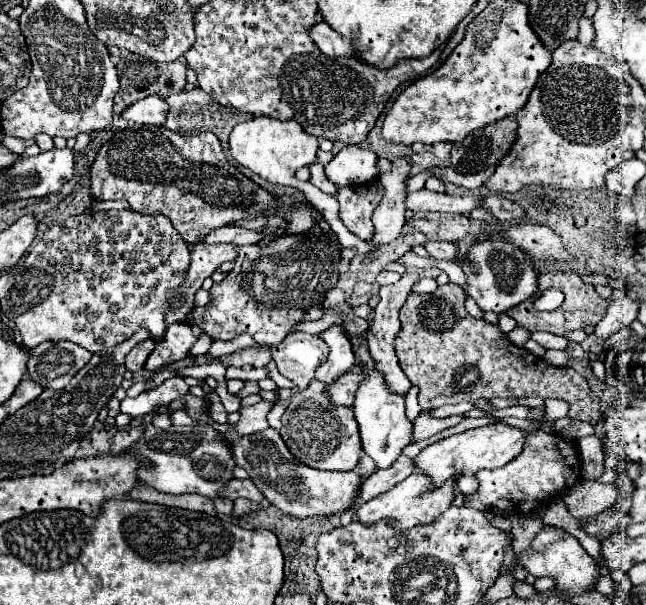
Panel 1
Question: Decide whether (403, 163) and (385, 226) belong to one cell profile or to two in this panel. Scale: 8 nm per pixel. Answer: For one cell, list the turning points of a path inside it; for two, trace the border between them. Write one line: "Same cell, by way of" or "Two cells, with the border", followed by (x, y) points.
Same cell, by way of (392, 193)

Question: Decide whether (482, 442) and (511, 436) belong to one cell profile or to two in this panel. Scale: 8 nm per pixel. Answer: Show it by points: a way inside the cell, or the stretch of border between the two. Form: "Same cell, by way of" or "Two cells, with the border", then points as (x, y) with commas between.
Same cell, by way of (483, 443)

